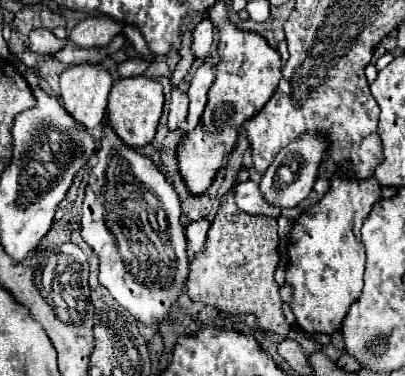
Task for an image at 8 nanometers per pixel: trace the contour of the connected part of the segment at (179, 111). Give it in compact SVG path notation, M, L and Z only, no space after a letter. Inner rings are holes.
M175 89L175 91L173 91L173 97L171 97L169 117L167 117L167 127L169 127L169 131L177 131L177 129L181 127L183 119L187 117L187 103L189 103L187 93Z

